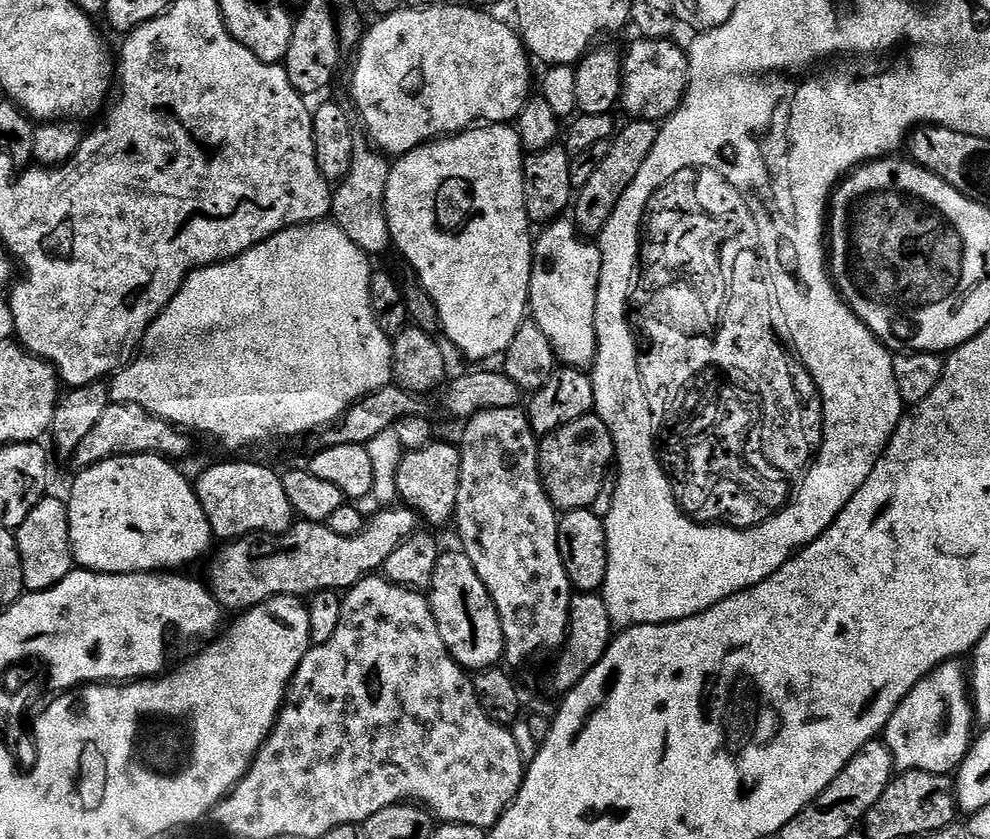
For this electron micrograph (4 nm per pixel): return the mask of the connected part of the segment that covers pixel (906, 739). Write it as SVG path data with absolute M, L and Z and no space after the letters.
M959 659L948 660L945 664L940 664L894 710L890 722L884 727L882 739L885 746L890 750L892 763L900 772L929 772L930 774L942 774L947 776L955 773L960 767L960 763L968 756L968 749L972 746L974 731L974 709L970 695L970 676L960 665Z

